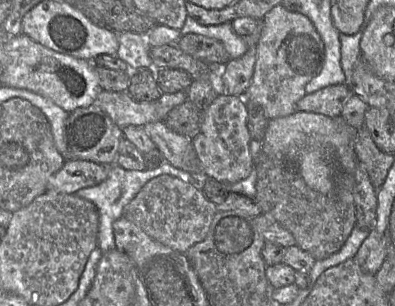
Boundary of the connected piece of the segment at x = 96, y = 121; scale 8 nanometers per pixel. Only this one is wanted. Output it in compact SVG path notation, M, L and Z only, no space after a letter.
M98 105L78 108L69 113L66 122L66 155L64 160L84 160L101 164L115 164L118 147L124 137L123 129L117 126Z

